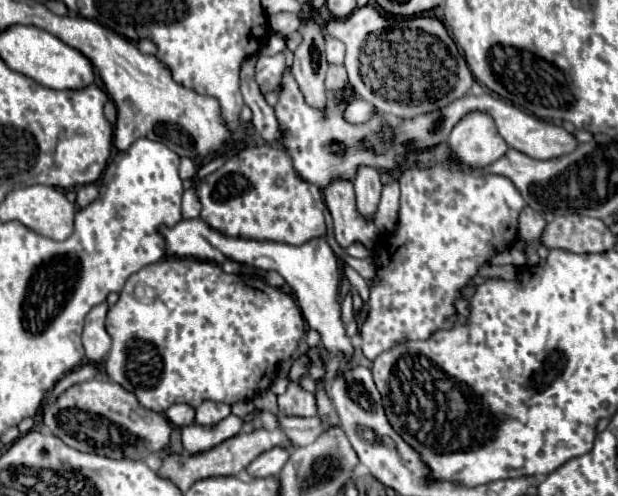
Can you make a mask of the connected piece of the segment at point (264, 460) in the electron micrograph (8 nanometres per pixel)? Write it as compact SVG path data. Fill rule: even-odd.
M270 449L260 453L260 457L256 457L248 471L252 473L252 477L276 477L280 473L280 469L284 467L284 463L290 457L290 449Z

